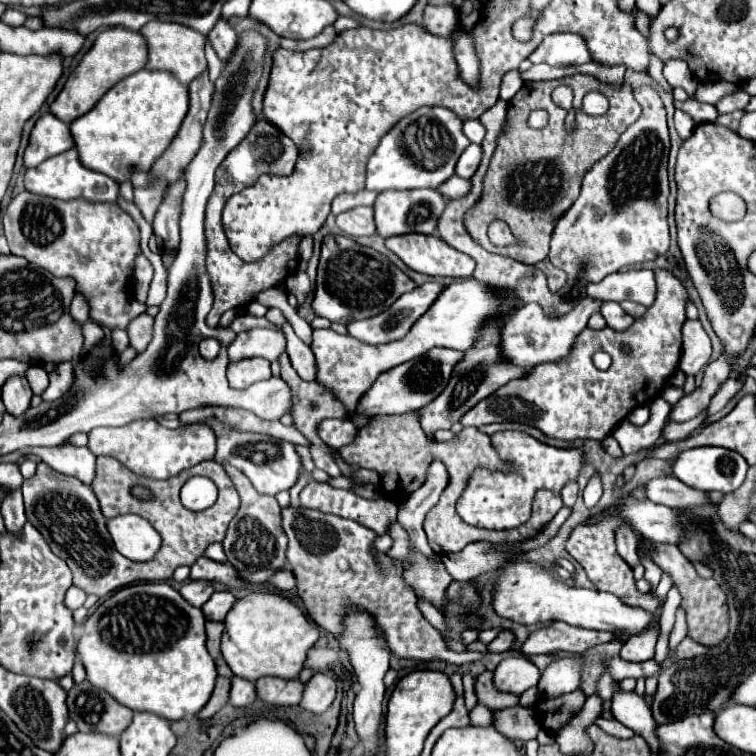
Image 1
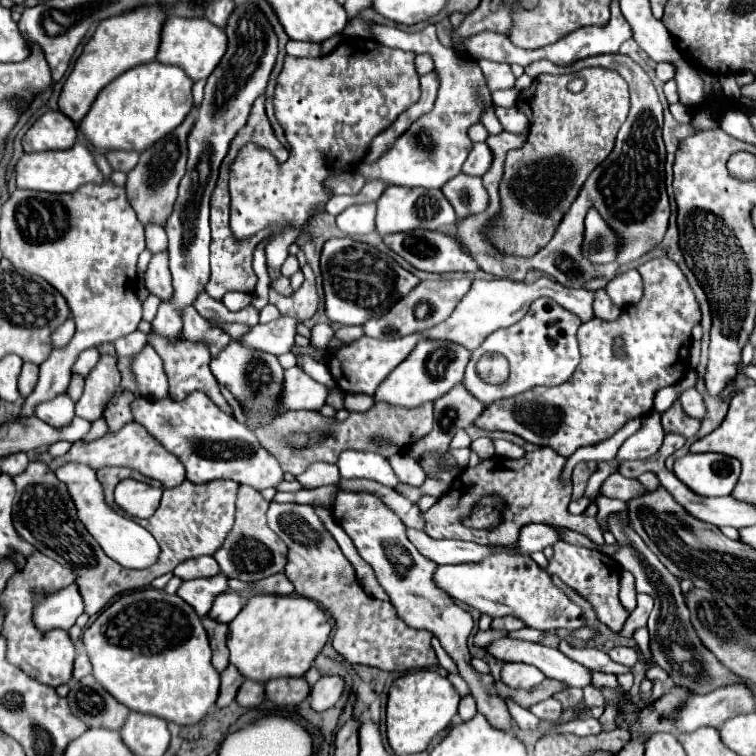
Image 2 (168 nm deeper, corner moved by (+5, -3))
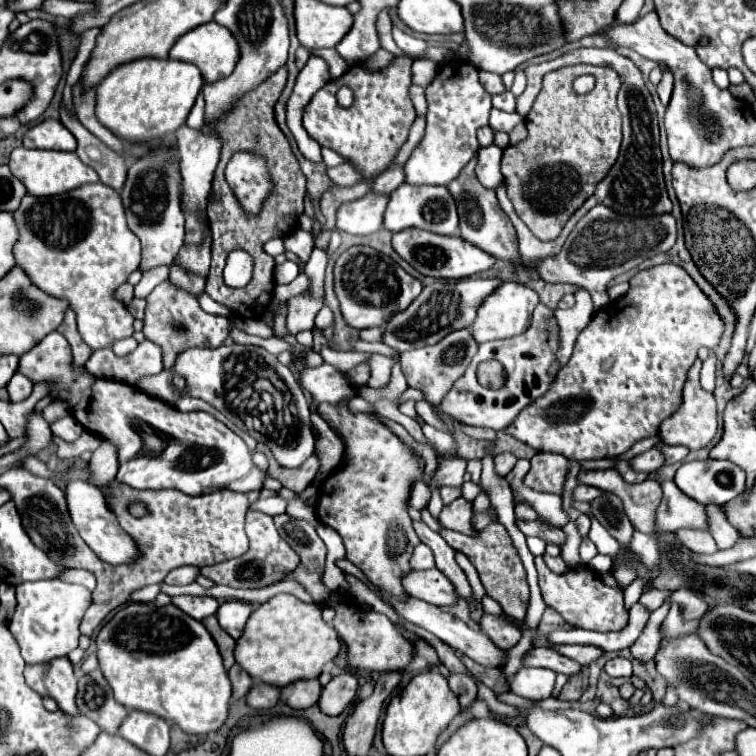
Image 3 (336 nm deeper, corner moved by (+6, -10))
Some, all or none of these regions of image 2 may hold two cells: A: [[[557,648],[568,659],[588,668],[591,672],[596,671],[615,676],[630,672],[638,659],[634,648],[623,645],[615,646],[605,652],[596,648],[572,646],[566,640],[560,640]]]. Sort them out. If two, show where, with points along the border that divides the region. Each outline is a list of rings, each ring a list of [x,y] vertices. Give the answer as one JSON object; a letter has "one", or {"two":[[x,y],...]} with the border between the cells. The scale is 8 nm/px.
{"A":{"two":[[607,652],[609,658],[630,668]]}}

